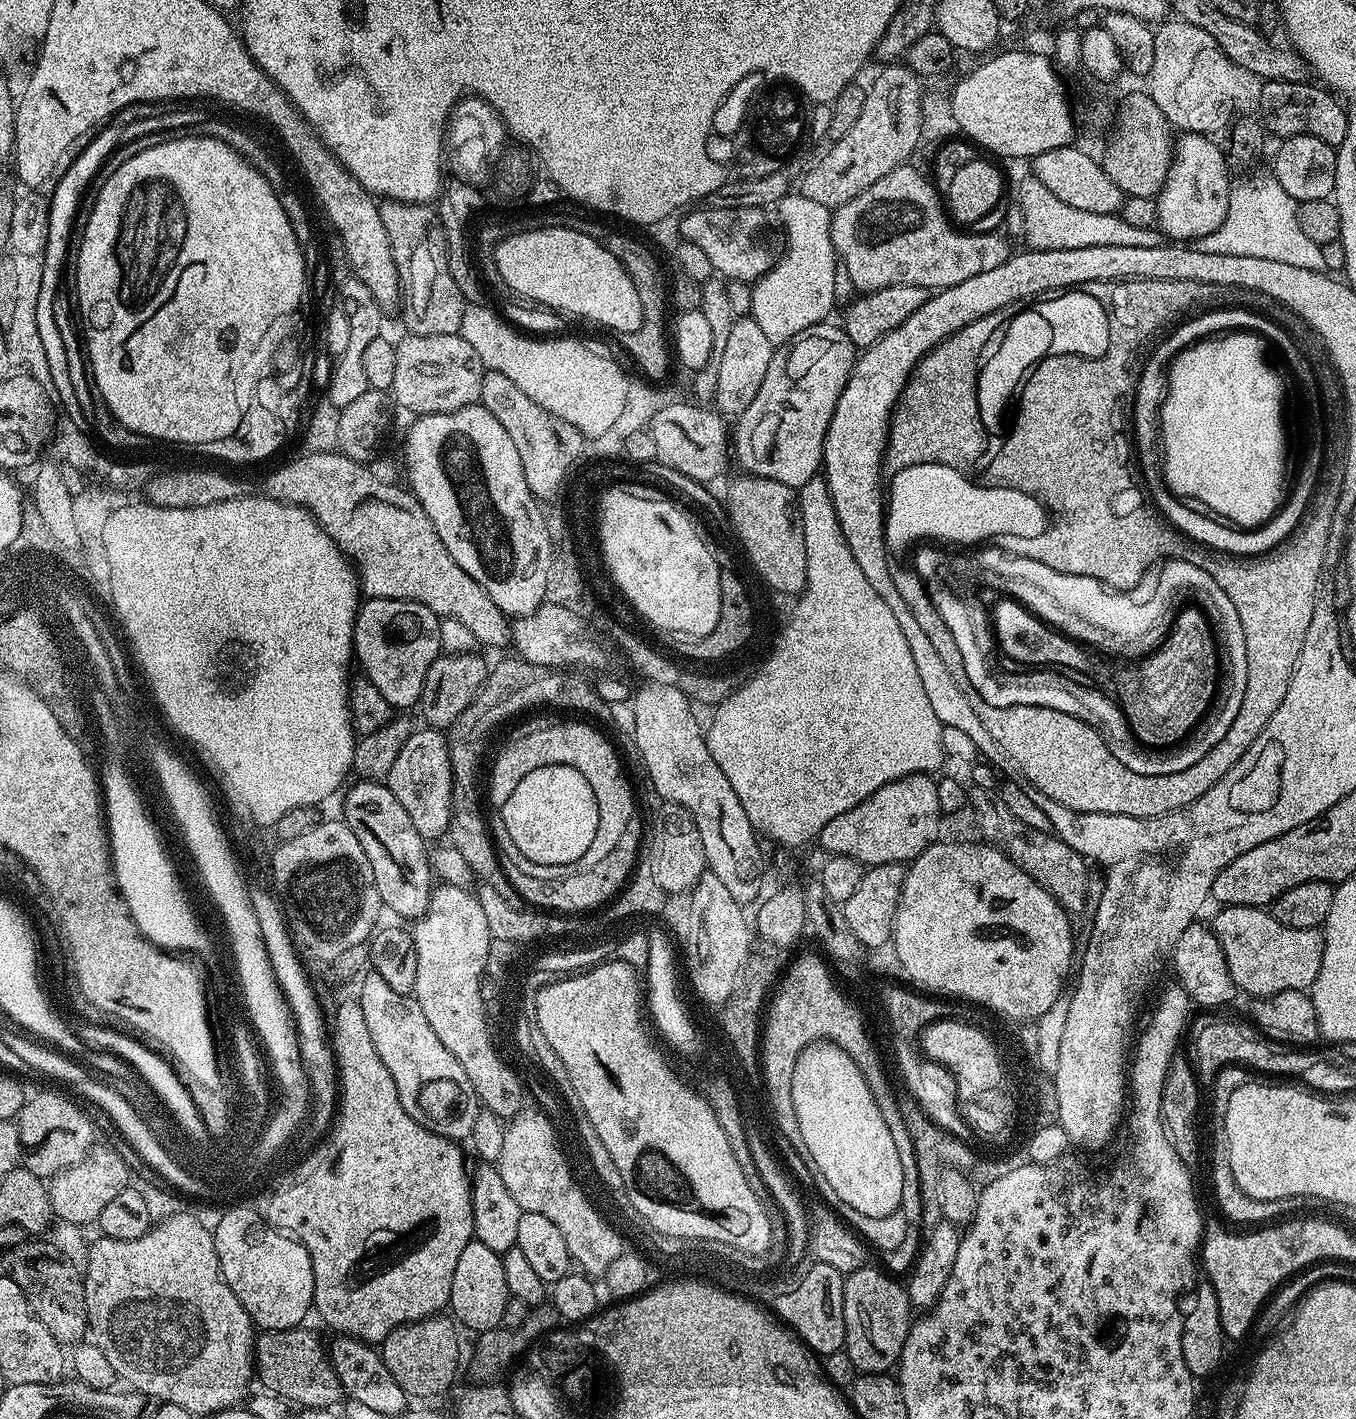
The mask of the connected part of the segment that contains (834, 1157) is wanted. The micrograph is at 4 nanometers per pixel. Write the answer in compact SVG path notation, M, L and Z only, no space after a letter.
M831 1042L809 1044L802 1050L798 1062L794 1062L792 1098L798 1127L802 1130L802 1142L806 1144L808 1156L814 1160L816 1172L822 1178L820 1180L834 1190L838 1200L852 1206L860 1214L883 1217L887 1212L892 1212L896 1200L900 1201L901 1198L902 1165L900 1160L896 1160L897 1147L894 1146L889 1127L854 1058Z

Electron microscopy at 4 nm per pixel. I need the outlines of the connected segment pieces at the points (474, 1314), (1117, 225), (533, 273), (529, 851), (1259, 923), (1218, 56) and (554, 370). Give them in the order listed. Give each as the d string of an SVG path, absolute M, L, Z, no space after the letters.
M475 1238L468 1243L466 1250L458 1257L458 1267L454 1270L454 1282L450 1286L450 1312L461 1325L473 1328L473 1333L479 1334L499 1328L504 1322L504 1311L510 1299L506 1290L506 1273L502 1270L500 1261L501 1253L489 1250L487 1246L482 1246Z
M1034 175L1026 178L1016 188L1016 200L1024 215L1024 240L1029 249L1082 250L1082 246L1158 246L1162 236L1155 227L1130 226L1119 214L1107 218L1078 218L1074 206L1066 206L1055 194L1050 194Z
M579 227L540 228L526 233L514 233L501 239L496 245L496 272L500 280L512 292L525 296L526 301L535 302L545 309L555 310L569 317L581 316L584 320L593 320L604 328L617 328L620 334L638 330L642 326L642 302L638 302L638 290L634 290L634 282L630 282L630 274L626 274L624 264L610 254L603 243L600 244L592 236L580 232Z
M551 764L542 766L542 770L530 770L530 774L514 786L514 794L499 805L498 815L505 820L507 833L522 854L538 864L574 863L590 850L590 842L594 842L598 830L598 802L594 802L594 790L590 790L590 782L570 765Z
M1229 904L1219 911L1210 921L1210 927L1222 946L1222 954L1226 954L1230 978L1234 978L1241 993L1249 992L1249 997L1259 998L1282 994L1282 990L1311 989L1322 966L1324 934L1320 928L1282 926L1282 922L1264 908Z
M1172 18L1155 29L1154 65L1146 83L1149 84L1149 95L1173 129L1181 133L1213 135L1231 123L1235 117L1236 101L1242 101L1249 91L1252 105L1259 105L1264 82L1260 76L1251 75L1248 70L1230 61L1206 30L1185 20Z
M468 304L459 330L459 335L474 346L474 354L482 358L485 369L506 374L506 378L522 386L542 410L550 410L550 414L570 422L586 438L606 434L621 417L622 410L626 410L630 376L620 369L619 362L580 340L537 338L525 334L513 327L500 312L491 312L486 304Z

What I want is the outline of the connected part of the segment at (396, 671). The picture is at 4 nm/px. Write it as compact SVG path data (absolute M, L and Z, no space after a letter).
M365 599L356 611L356 625L352 636L354 647L354 660L361 664L363 675L368 677L374 686L378 686L378 694L386 698L393 710L415 709L420 703L422 686L426 682L426 670L441 655L440 647L440 621L441 617L435 615L423 604L416 601L404 600L376 600Z

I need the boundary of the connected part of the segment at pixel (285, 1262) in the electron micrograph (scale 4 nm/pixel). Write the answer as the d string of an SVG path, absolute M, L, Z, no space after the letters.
M232 1208L214 1224L214 1239L222 1274L253 1325L265 1332L299 1328L314 1308L314 1270L300 1241L273 1228L252 1208Z

